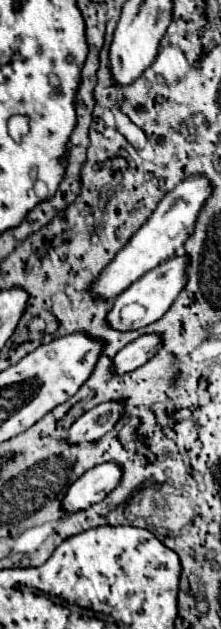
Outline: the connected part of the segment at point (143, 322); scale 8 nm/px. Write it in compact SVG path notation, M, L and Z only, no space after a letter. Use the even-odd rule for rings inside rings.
M174 256L162 264L158 264L156 268L152 268L150 272L146 272L142 278L138 278L130 288L126 288L124 292L118 294L118 298L112 302L112 308L108 310L108 326L112 326L114 330L120 330L120 332L126 332L126 330L138 330L138 328L144 328L152 322L156 322L158 318L162 318L166 314L166 310L170 308L170 304L174 302L174 298L178 296L178 292L184 288L184 282L186 282L186 276L184 276L184 270L186 270L186 264L188 264L188 258L186 256ZM128 304L140 304L146 312L144 316L138 320L138 322L122 322L120 320L120 312L124 306Z

